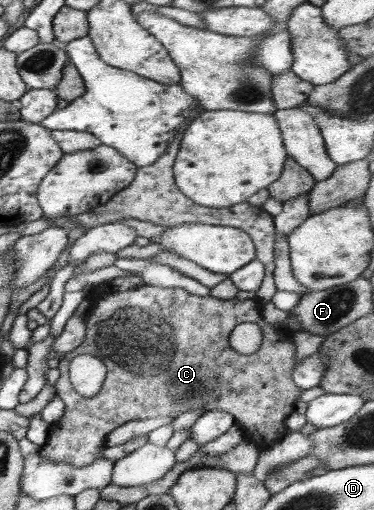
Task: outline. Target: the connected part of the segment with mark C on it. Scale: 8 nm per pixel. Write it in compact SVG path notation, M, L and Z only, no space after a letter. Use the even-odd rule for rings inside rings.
M149 285L123 292L109 292L97 286L86 298L89 298L91 304L83 315L86 337L75 350L68 352L59 361L60 375L53 388L64 402L65 412L49 427L49 438L38 450L44 461L67 463L77 468L87 466L103 457L101 452L105 448L107 434L121 424L159 416L175 418L189 409L228 412L244 430L246 438L261 451L289 432L285 419L296 410L295 404L303 391L291 380L296 365L295 345L290 338L292 332L285 327L273 328L265 322L261 314L263 304L259 304L255 298L219 300L211 295L189 294L184 288ZM242 322L254 322L261 328L263 342L253 354L239 354L229 346L231 331ZM78 354L95 355L106 366L103 388L93 398L81 396L69 381L69 365Z

